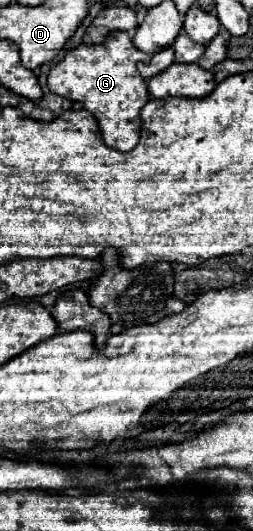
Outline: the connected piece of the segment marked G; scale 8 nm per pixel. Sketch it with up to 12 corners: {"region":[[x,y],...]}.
{"region":[[129,32],[81,44],[47,86],[99,120],[105,144],[139,144],[149,102]]}

